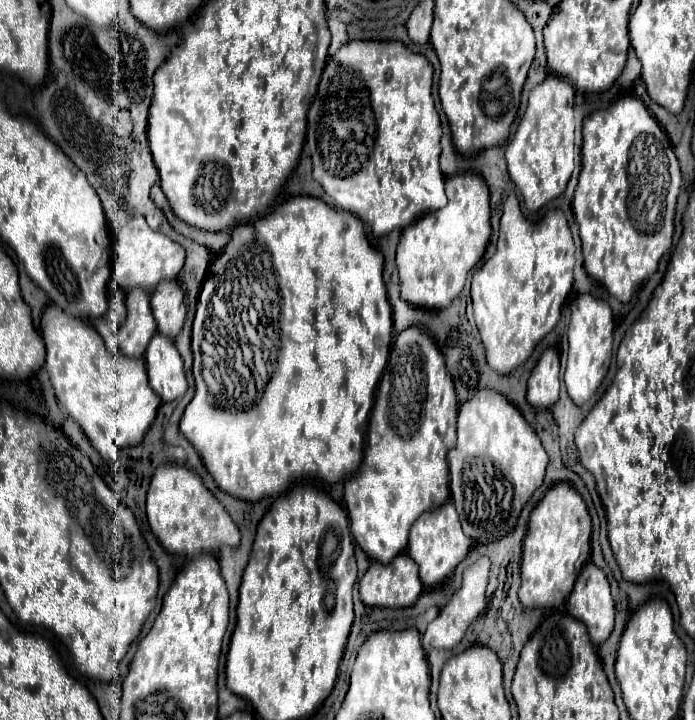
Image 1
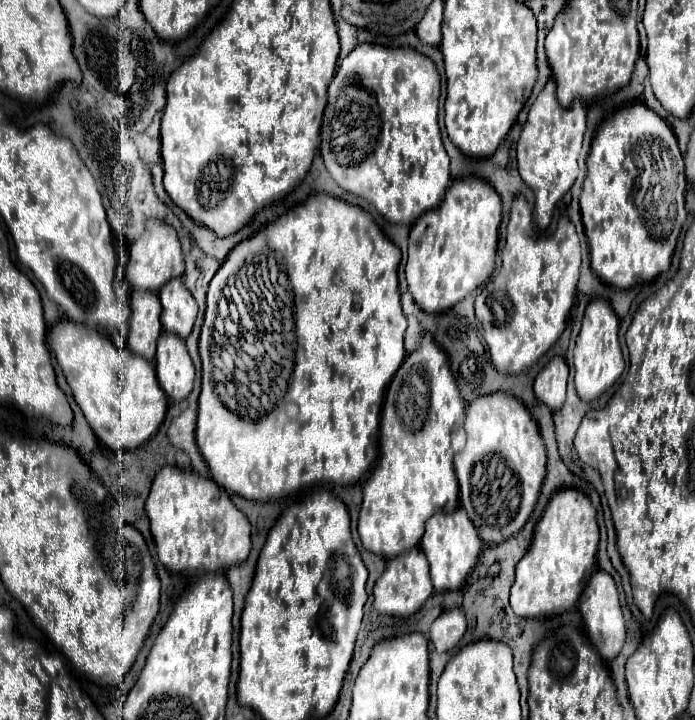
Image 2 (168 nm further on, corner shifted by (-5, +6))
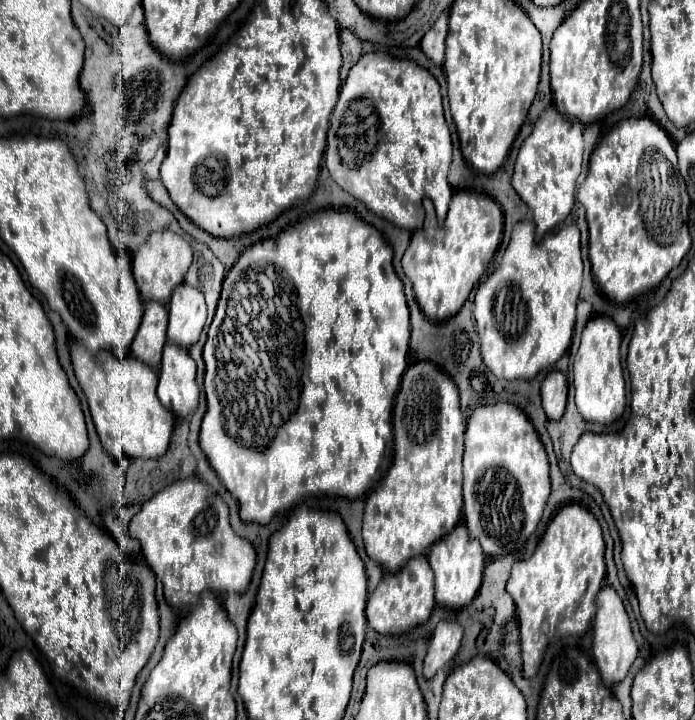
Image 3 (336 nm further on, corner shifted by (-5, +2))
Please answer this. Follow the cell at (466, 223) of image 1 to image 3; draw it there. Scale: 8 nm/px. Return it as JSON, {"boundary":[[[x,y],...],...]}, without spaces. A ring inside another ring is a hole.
{"boundary":[[[455,192],[449,204],[447,220],[443,226],[443,236],[425,236],[417,230],[411,244],[403,256],[403,270],[413,282],[413,290],[423,314],[429,320],[447,320],[455,316],[469,292],[479,282],[485,266],[491,262],[503,232],[503,212],[501,206],[485,194],[477,192]]]}

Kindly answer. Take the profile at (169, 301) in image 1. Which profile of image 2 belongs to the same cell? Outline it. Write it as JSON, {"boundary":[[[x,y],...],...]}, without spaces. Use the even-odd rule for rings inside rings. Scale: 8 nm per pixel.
{"boundary":[[[181,278],[169,280],[159,290],[159,300],[163,306],[163,314],[161,314],[163,328],[181,338],[187,338],[187,334],[191,334],[195,324],[197,302],[193,302],[193,296],[185,288],[183,280]]]}

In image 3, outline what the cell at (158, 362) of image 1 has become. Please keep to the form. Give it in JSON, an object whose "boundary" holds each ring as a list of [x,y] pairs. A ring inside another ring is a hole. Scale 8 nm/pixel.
{"boundary":[[[167,342],[159,368],[157,394],[177,418],[191,416],[199,406],[199,386],[195,382],[195,376],[197,366],[187,348]]]}

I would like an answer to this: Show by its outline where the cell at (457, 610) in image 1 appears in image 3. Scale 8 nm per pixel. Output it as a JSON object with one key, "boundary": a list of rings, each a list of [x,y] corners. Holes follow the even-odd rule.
{"boundary":[[[439,622],[435,634],[429,640],[423,676],[431,678],[439,668],[443,668],[459,650],[463,638],[463,628],[457,622]]]}

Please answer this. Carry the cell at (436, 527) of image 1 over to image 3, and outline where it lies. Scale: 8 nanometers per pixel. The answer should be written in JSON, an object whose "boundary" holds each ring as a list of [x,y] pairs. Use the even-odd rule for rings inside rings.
{"boundary":[[[459,524],[453,532],[449,532],[445,538],[437,540],[431,546],[429,564],[435,572],[435,602],[439,606],[459,610],[477,596],[485,570],[485,554],[481,550],[481,544],[469,538],[467,528],[463,524]]]}

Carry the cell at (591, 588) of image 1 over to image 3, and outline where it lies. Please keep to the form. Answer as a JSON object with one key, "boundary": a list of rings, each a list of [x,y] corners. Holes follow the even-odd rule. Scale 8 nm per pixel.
{"boundary":[[[605,586],[601,590],[601,594],[597,596],[597,618],[593,620],[593,658],[595,658],[597,670],[599,670],[605,686],[613,686],[627,676],[631,664],[637,658],[637,652],[639,652],[639,648],[633,638],[625,606],[623,606],[621,598],[617,596],[617,592],[613,588]]]}

